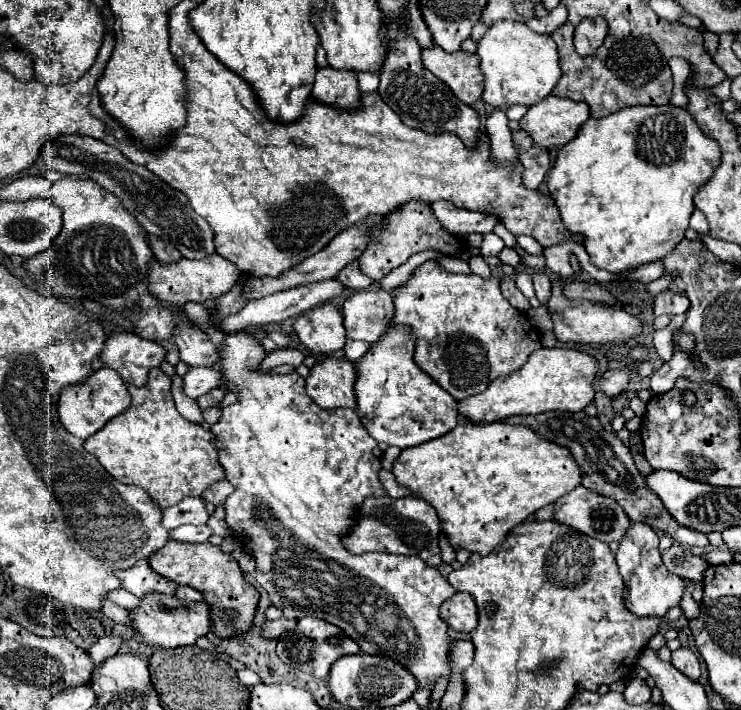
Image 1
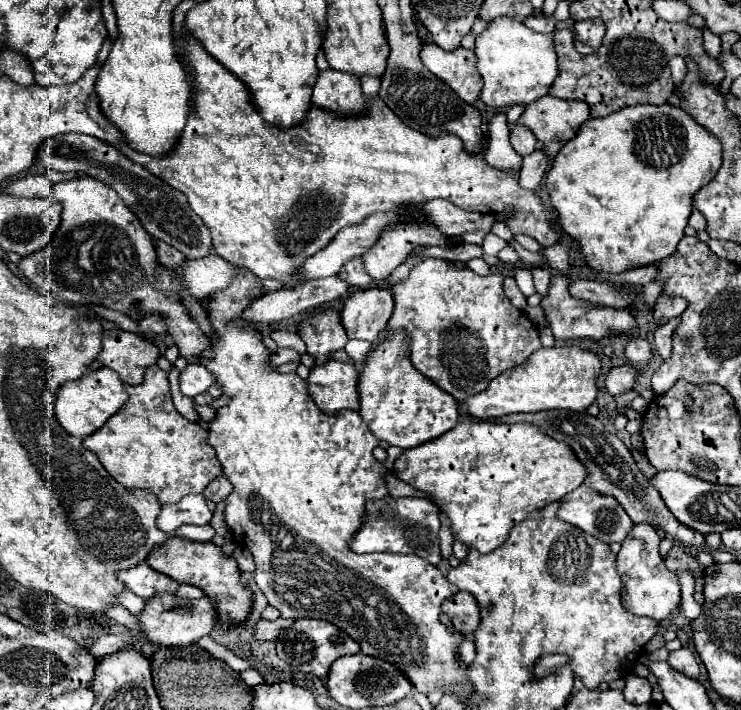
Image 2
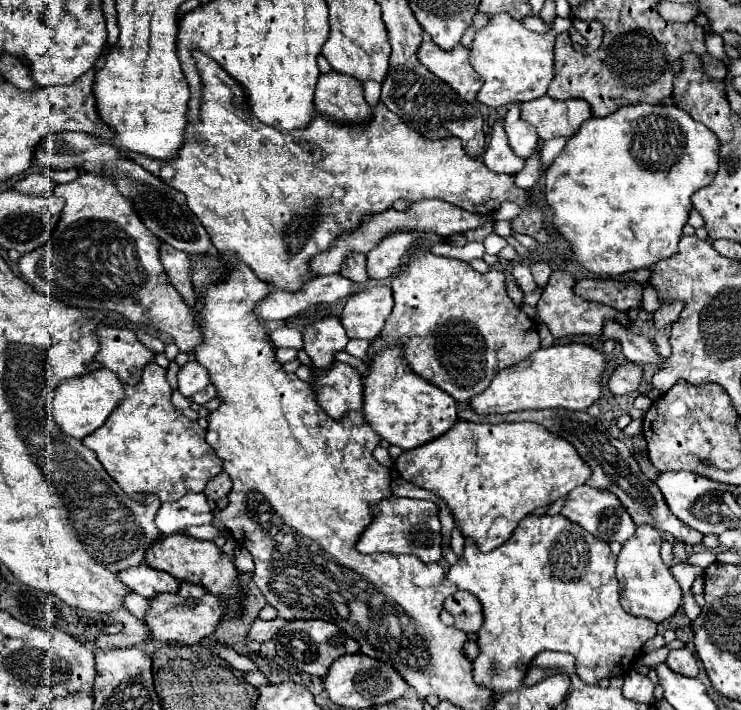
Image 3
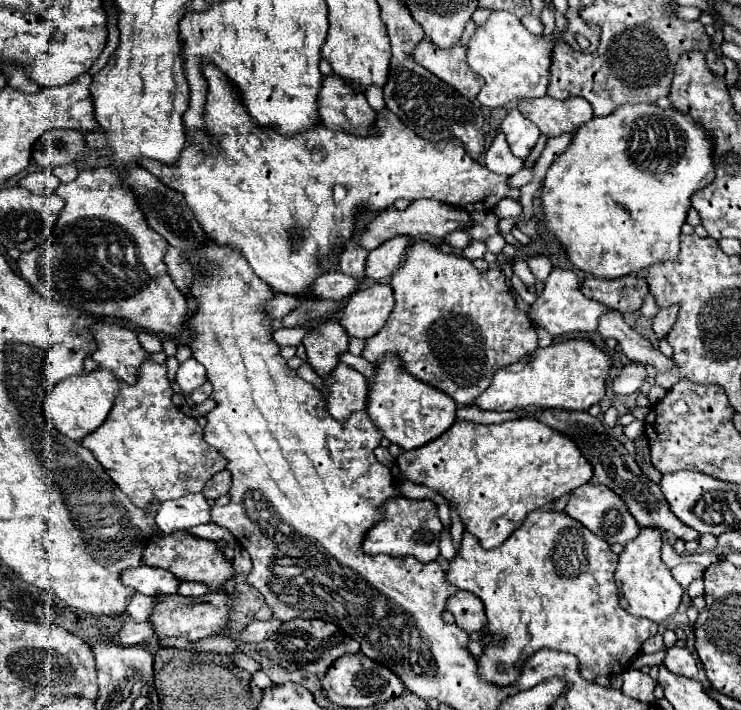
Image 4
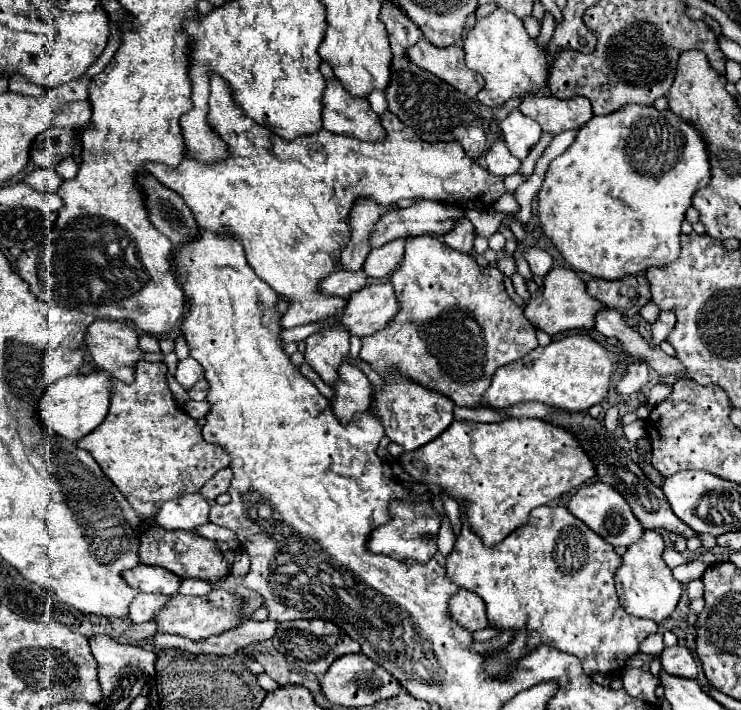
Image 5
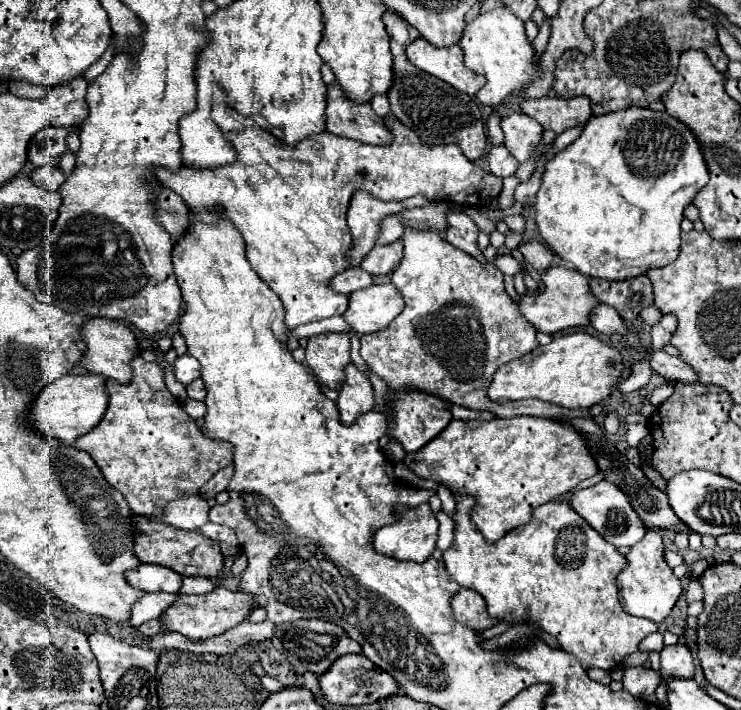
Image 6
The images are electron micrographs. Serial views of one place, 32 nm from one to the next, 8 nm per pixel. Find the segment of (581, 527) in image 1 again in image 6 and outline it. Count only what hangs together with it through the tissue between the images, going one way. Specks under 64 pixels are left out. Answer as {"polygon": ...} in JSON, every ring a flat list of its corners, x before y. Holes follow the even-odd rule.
{"polygon":[[598,482,590,488,584,490,576,490,570,498,570,506,572,510,584,518,606,542,614,544,614,546,632,546,638,540,642,540,642,536,646,534,644,524,640,524,640,520,636,518,636,512,632,512,632,506,628,504,628,498,614,486,608,482]]}

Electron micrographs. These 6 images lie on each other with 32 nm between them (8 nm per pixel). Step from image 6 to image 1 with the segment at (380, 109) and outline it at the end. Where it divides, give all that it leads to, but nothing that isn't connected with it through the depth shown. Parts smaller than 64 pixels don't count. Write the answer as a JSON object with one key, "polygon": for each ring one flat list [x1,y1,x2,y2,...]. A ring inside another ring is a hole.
{"polygon":[[360,72,356,74,358,78,358,86,360,90,376,90,378,88,378,74,370,74,370,72]]}

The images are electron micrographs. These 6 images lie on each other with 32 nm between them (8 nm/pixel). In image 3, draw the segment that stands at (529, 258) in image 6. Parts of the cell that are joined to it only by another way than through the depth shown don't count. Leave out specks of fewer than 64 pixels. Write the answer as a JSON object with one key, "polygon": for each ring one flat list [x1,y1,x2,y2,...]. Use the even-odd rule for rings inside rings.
{"polygon":[[532,262,530,264,530,270,532,270,532,276,536,280,536,286,540,290,544,290,546,284,548,284,548,278,552,274,552,266,548,262]]}

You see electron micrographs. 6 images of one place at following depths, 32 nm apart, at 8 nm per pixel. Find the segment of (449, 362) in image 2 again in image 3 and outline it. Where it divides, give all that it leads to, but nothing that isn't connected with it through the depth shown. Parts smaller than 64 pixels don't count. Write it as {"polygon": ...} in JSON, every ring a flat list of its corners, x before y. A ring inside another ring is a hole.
{"polygon":[[428,250,414,252,410,260,408,274,392,280,396,304,392,316,386,320,382,336,370,344,368,356,392,344,392,340,398,340,404,344,406,360,414,372,424,376,424,380,432,382,440,390,448,392,458,404,466,404,472,396,484,392,500,370,522,362,540,348,536,324,508,298,502,272,490,270,488,274,478,274,468,262,434,256]]}

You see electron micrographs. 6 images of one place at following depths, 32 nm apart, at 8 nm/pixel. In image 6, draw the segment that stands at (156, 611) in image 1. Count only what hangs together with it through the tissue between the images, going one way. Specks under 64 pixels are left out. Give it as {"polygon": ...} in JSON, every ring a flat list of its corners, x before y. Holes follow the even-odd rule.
{"polygon":[[214,588,210,594,204,596,184,596,178,594,174,604,170,604,160,614,160,624,164,632,178,632,182,636,188,636,190,640,204,640,212,638,216,634,222,634,236,624,240,624,244,618,248,618,248,608,252,604,252,598,242,592,230,592,226,588]]}

